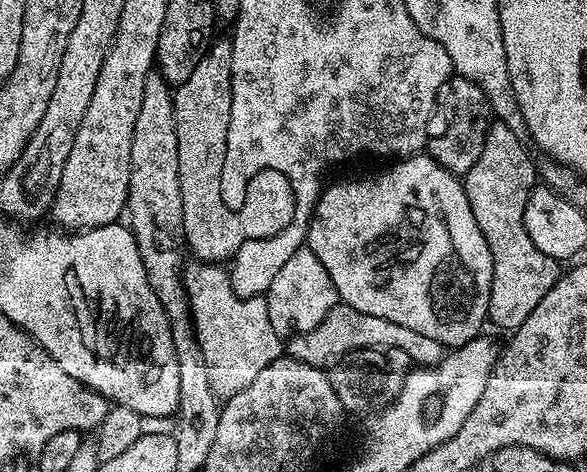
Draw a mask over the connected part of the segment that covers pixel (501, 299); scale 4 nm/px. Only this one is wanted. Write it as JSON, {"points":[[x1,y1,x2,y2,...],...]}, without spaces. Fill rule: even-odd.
{"points":[[492,122,477,165,462,176,465,197,469,197,469,209,473,209,473,221,477,221,477,229,481,229,493,257,487,317,506,333,514,332,541,305,541,297,553,289,561,274,560,260,541,253,529,233,525,233,525,201,529,201,529,193,537,185,536,160,527,150,528,144,519,141,507,125]]}

